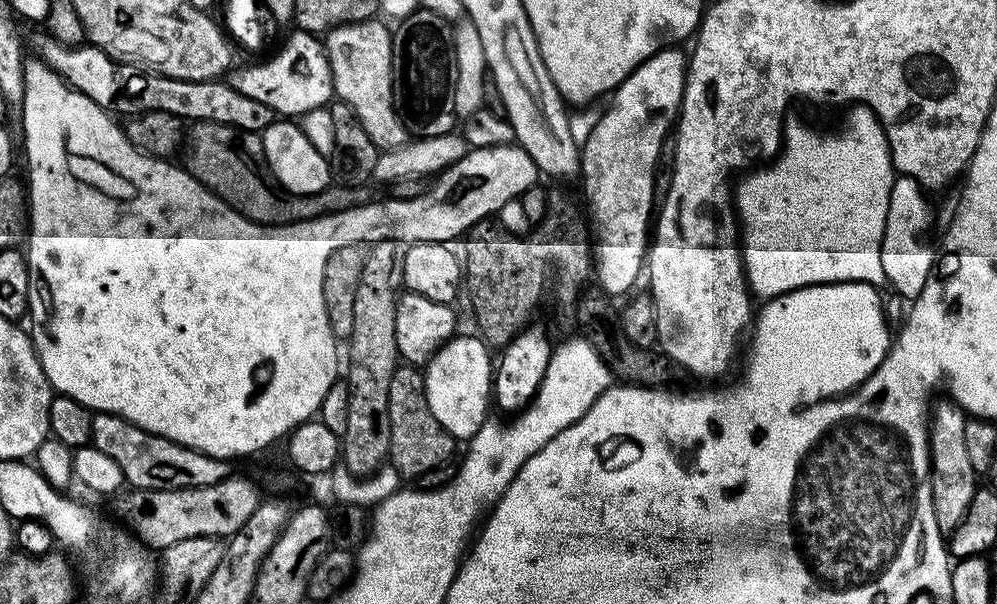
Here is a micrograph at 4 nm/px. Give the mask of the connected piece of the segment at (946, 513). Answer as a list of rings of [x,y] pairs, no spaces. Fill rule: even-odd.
[[[944,398],[940,405],[930,412],[930,455],[932,458],[932,501],[934,514],[940,531],[950,534],[966,518],[970,502],[978,487],[978,474],[970,466],[970,457],[966,451],[966,413],[963,408]]]

